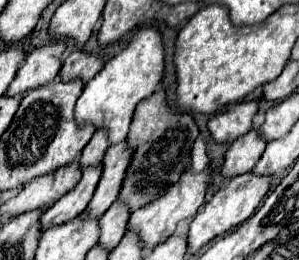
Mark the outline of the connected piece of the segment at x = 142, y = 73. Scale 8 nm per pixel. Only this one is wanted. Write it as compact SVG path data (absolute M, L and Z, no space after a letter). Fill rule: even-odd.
M141 26L131 36L129 44L85 84L85 90L75 106L77 122L79 124L91 122L93 126L105 126L109 130L111 144L123 142L127 138L135 106L143 98L151 96L163 78L163 60L165 60L165 48L159 30L153 26Z

